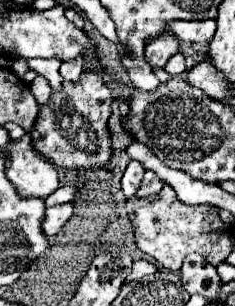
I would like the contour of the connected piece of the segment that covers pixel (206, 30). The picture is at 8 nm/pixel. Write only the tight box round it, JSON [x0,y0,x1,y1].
[170,20,216,42]

